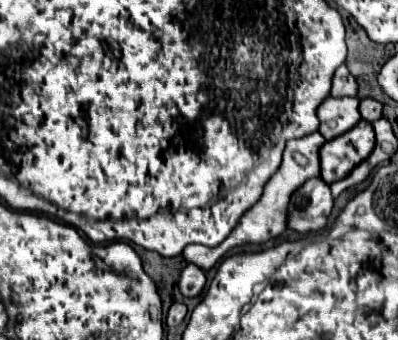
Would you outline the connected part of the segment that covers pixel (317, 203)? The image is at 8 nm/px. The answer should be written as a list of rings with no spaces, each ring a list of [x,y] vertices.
[[[320,178],[304,182],[304,186],[290,196],[286,226],[298,234],[322,230],[332,212],[332,200],[330,186]]]

